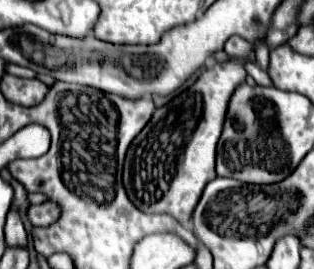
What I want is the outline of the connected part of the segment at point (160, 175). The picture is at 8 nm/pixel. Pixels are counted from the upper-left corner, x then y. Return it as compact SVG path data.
M229 59L225 63L217 63L213 69L203 71L203 75L191 85L187 91L173 97L167 105L159 107L151 121L143 127L143 131L133 139L127 157L125 157L125 169L123 169L123 185L127 189L129 199L147 213L169 213L179 223L187 223L191 219L191 213L205 189L205 185L217 177L215 173L215 147L221 135L227 99L231 97L231 91L235 91L237 85L245 81L247 73L243 69L241 59Z

